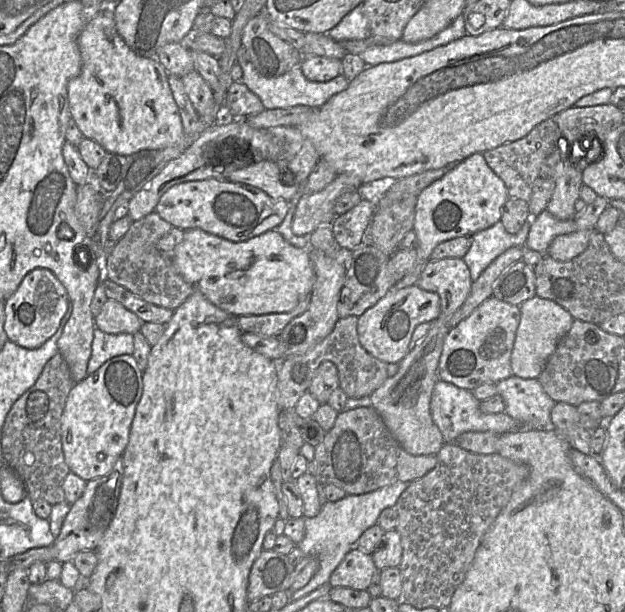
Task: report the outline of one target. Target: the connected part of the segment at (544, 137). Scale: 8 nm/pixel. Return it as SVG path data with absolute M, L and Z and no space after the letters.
M548 118L539 123L525 137L503 144L483 154L490 168L503 180L508 195L530 201L534 182L547 157L554 151L559 150L559 142L562 142L562 131L553 118Z

